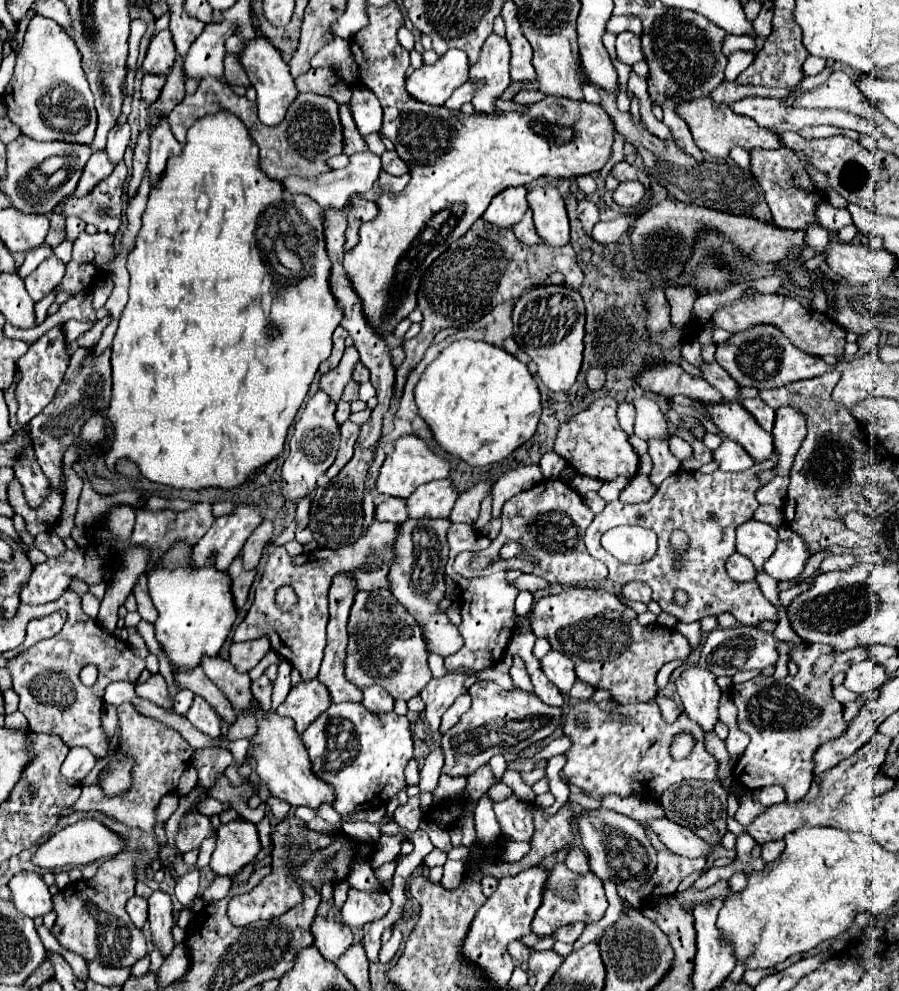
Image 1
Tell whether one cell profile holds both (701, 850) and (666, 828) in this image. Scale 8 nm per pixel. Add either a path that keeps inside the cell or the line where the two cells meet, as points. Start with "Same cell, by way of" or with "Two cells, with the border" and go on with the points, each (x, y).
Same cell, by way of (670, 832)

